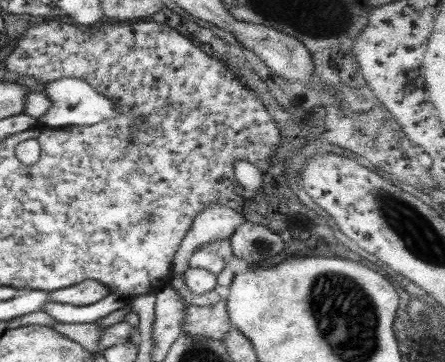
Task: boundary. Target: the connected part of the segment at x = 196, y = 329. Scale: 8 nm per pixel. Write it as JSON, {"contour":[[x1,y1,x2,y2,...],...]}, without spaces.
{"contour":[[225,297,210,307,186,304,183,315,180,334,187,333,191,337,207,337,218,341,232,328,225,310]]}

